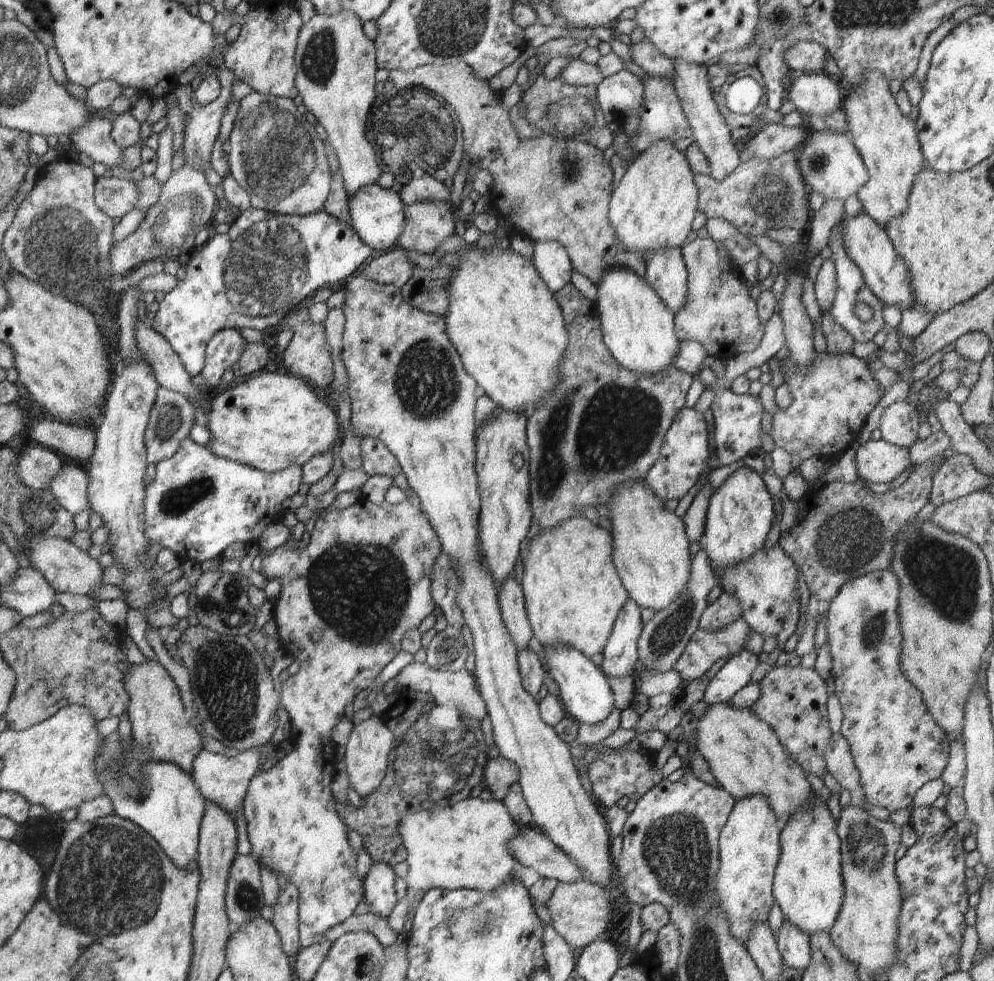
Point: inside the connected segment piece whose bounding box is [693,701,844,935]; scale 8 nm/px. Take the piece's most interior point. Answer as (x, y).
(744, 754)

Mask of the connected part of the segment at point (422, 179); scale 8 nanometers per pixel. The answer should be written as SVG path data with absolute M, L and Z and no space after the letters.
M414 170L414 175L399 191L399 197L404 205L423 200L437 200L450 202L450 191L443 181L435 179L426 171Z

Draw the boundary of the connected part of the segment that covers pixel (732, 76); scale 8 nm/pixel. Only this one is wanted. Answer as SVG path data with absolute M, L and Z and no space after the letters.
M730 73L726 82L712 91L713 99L717 104L720 114L724 117L726 124L731 132L732 142L737 148L740 148L745 142L760 132L766 126L766 123L759 120L759 116L768 108L767 99L763 96L758 103L756 110L747 115L739 115L732 112L725 103L725 92L728 90L731 81L735 81L742 74Z

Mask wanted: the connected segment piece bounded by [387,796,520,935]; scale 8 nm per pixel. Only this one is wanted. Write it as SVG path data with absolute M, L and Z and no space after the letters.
M468 796L453 805L406 812L398 821L397 831L407 848L409 864L404 878L408 894L387 916L388 926L397 935L403 932L406 914L420 892L437 888L490 892L515 879L512 866L517 860L509 851L509 840L517 835L520 826L513 821L502 800L484 801Z

